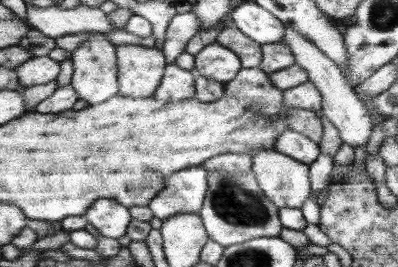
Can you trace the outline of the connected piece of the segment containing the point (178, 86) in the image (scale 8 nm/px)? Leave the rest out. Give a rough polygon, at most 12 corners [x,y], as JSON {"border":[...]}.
{"border":[[168,64],[155,99],[181,103],[197,95],[192,70]]}

